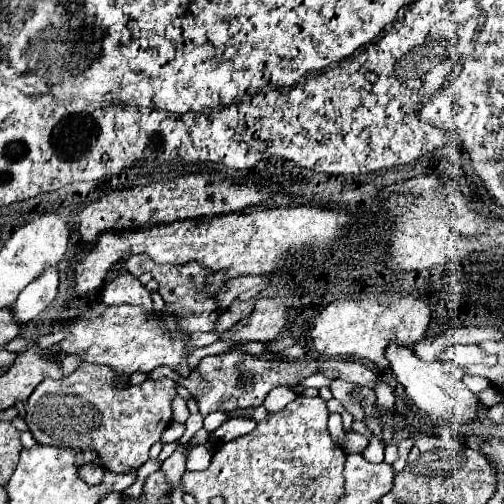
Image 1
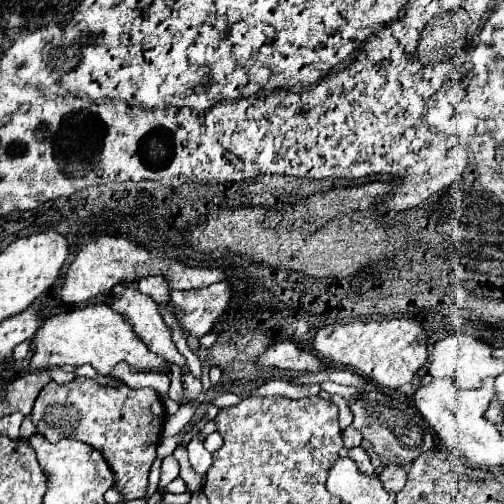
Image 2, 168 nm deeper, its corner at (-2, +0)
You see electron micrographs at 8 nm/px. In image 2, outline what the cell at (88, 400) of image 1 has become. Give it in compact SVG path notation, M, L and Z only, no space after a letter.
M76 377L70 383L58 385L50 381L38 395L36 407L32 411L32 421L38 427L38 433L42 433L50 443L56 443L60 439L76 439L88 445L94 445L106 463L110 465L114 473L114 485L122 493L124 501L140 499L146 495L148 489L148 473L156 459L156 445L160 441L160 431L166 419L166 411L162 405L160 395L154 389L130 389L126 385L122 387L108 387L100 385L96 379Z

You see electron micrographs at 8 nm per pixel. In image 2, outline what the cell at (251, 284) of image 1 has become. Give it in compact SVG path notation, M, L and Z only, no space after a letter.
M222 281L204 289L172 291L168 305L188 339L206 335L228 307L230 297L232 289L226 281Z

